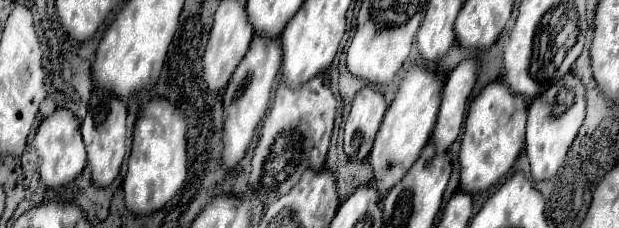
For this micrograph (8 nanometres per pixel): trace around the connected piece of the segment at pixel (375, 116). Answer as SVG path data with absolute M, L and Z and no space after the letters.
M361 88L353 102L345 122L343 150L351 160L365 160L373 148L375 134L387 110L385 98L373 88Z

